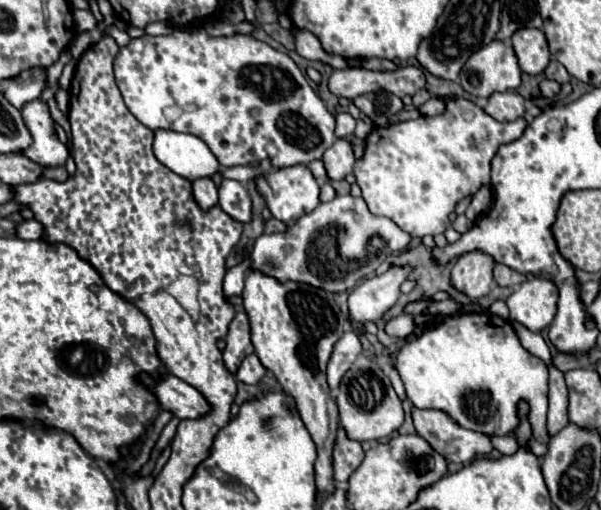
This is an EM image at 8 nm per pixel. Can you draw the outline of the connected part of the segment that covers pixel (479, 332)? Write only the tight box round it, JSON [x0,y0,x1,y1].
[395,313,549,441]

